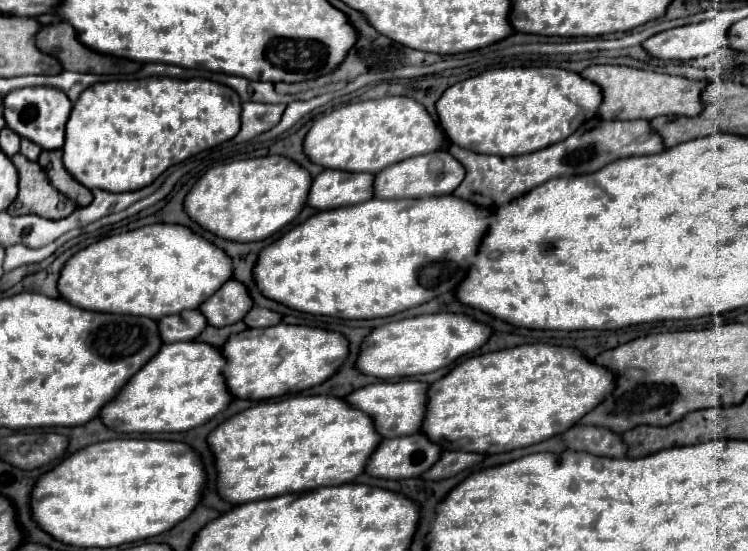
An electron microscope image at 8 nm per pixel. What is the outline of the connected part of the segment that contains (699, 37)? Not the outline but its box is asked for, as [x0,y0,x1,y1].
[643,17,729,59]

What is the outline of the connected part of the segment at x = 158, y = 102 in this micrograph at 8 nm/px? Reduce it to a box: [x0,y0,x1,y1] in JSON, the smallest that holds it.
[63,77,241,193]

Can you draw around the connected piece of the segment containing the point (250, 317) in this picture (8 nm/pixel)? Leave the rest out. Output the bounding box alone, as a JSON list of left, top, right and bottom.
[243,307,281,327]

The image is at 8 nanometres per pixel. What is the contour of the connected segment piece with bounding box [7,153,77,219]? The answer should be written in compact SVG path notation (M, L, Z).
M21 153L11 157L13 165L19 171L19 195L7 207L7 213L37 213L37 211L9 211L9 209L47 209L49 219L63 219L75 211L75 201L61 195L51 187L47 175L39 163L27 161Z

